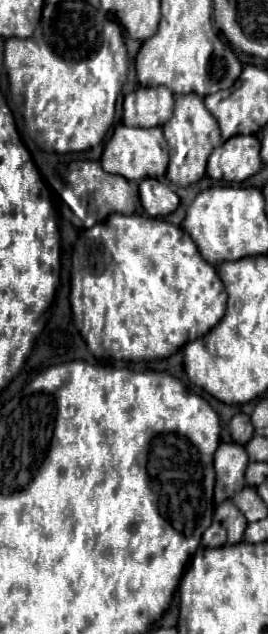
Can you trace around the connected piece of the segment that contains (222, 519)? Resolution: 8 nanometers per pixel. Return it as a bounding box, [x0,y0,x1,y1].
[215,501,247,543]

